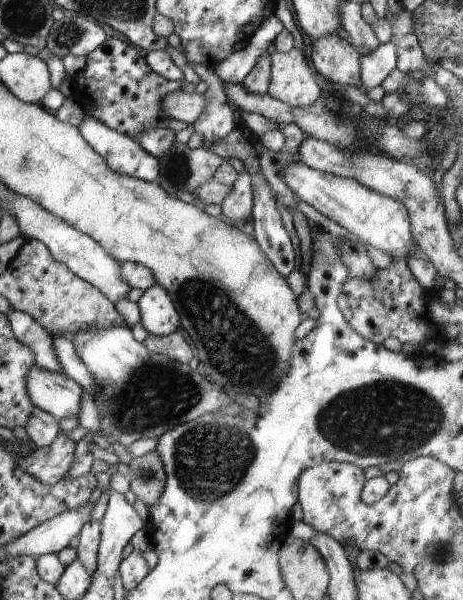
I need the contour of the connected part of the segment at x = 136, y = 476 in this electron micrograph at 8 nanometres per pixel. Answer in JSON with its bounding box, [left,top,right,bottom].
[126,450,166,507]

